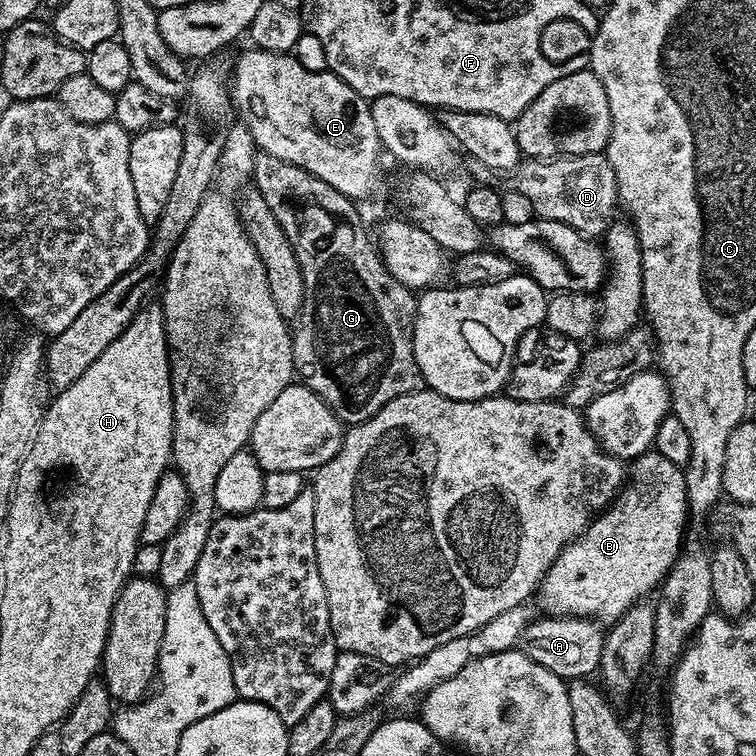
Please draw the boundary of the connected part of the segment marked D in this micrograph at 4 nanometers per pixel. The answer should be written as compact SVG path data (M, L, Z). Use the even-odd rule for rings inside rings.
M604 152L557 156L555 160L524 158L515 169L515 176L515 191L530 198L530 206L534 206L539 219L566 222L566 226L589 238L600 238L617 215L616 179Z

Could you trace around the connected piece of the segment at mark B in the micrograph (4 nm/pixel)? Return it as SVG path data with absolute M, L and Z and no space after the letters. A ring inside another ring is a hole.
M649 450L642 453L641 456L636 457L631 461L630 471L626 476L626 483L620 490L619 496L596 517L595 520L589 524L585 532L577 536L572 543L567 544L566 547L558 554L558 558L550 566L548 573L544 575L544 579L540 582L538 589L538 597L540 596L541 613L547 614L549 617L559 616L580 616L589 617L597 622L614 622L622 614L626 614L626 610L630 610L630 606L641 603L645 598L657 591L660 585L664 583L666 574L674 566L676 559L680 556L680 550L684 546L684 538L686 535L686 527L684 523L689 523L690 517L688 514L688 498L686 496L686 482L684 481L685 469L674 466L674 462L670 462L667 458L662 458L662 454L658 454L654 450Z

